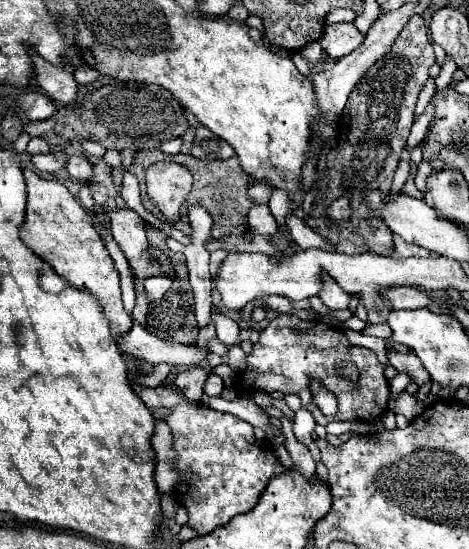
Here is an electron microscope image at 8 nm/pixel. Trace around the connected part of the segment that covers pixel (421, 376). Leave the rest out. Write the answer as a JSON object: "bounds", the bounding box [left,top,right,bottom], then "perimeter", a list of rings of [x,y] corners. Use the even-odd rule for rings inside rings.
{"bounds":[389,352,429,386],"perimeter":[[[389,352],[389,364],[395,366],[399,372],[405,372],[411,376],[411,380],[417,386],[423,386],[425,382],[429,382],[429,372],[425,370],[425,366],[421,364],[421,360],[409,352],[409,354],[397,354],[397,352]]]}

